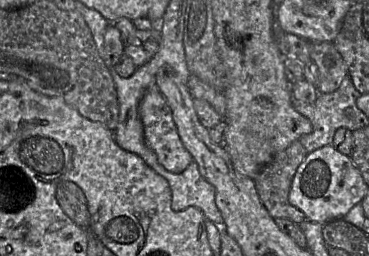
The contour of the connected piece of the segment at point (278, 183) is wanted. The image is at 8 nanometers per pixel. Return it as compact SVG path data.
M299 140L278 152L253 179L263 205L273 218L286 218L300 224L305 214L289 202L294 175L308 152Z

